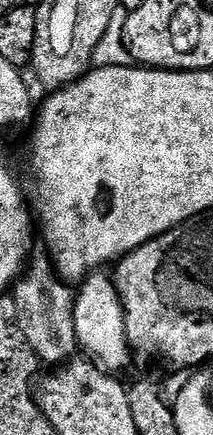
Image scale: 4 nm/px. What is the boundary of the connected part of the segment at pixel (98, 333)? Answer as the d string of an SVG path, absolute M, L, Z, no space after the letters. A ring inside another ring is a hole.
M96 271L86 278L78 286L75 298L75 339L80 346L88 349L90 356L98 364L108 371L119 371L130 363L133 358L133 350L127 343L127 332L125 331L125 315L123 314L123 300L119 298L119 290L115 288L115 282L110 276L106 277L106 272Z

